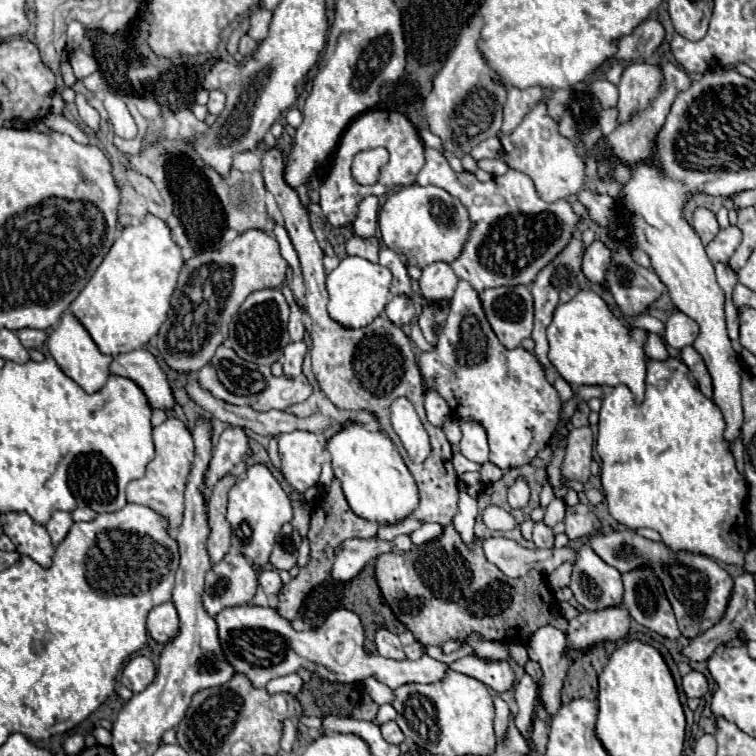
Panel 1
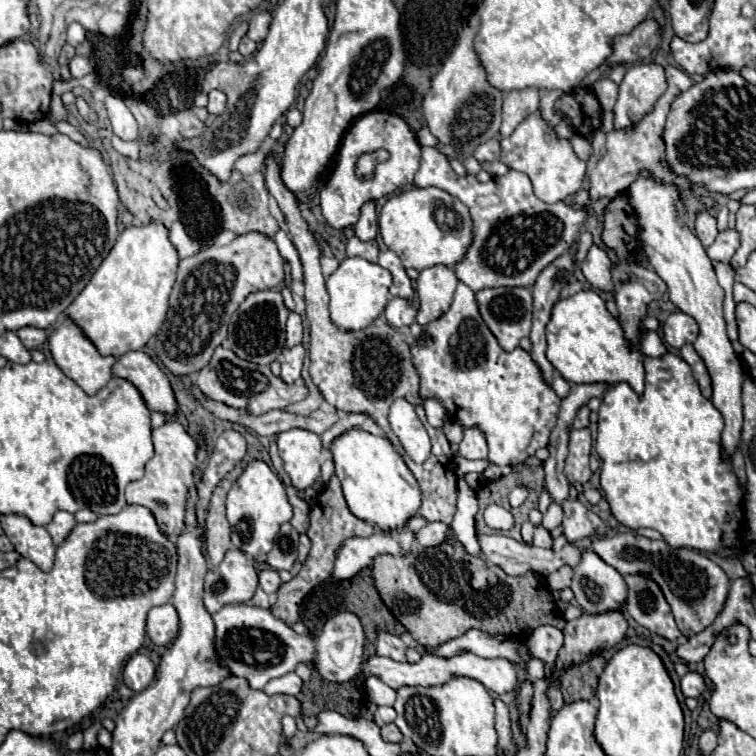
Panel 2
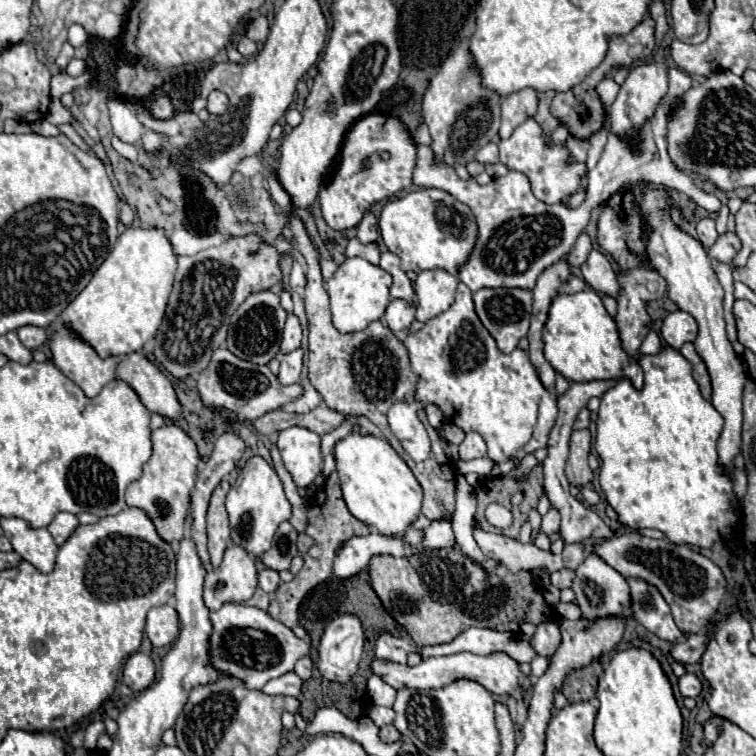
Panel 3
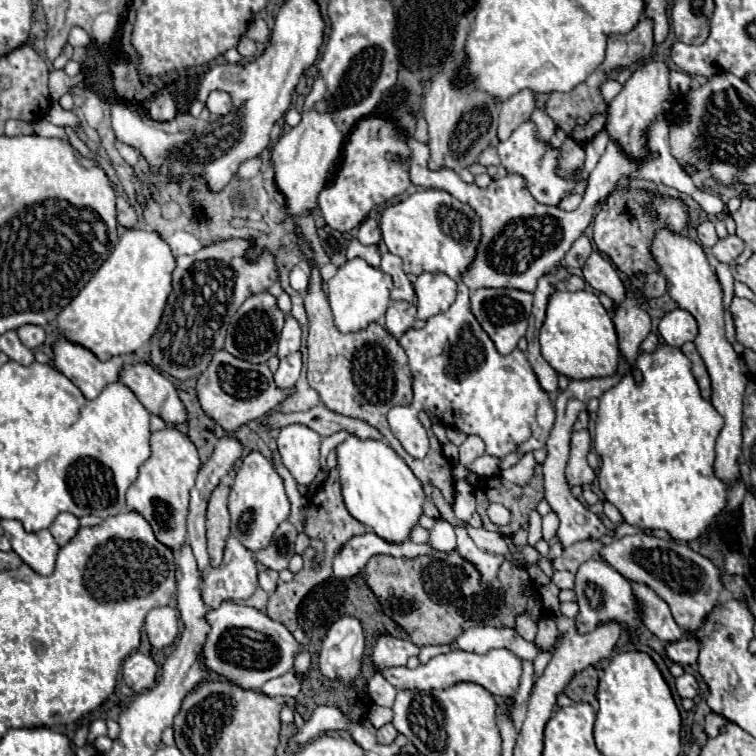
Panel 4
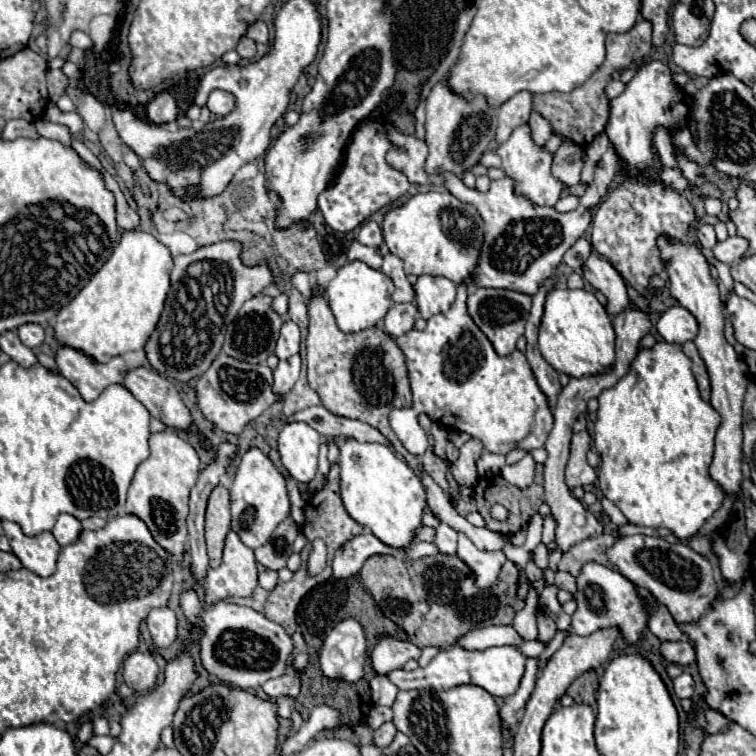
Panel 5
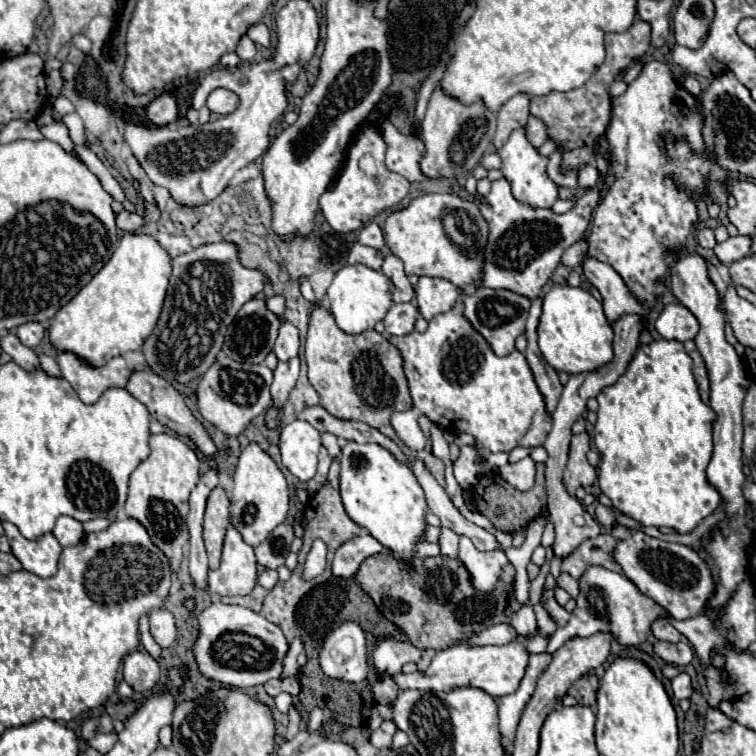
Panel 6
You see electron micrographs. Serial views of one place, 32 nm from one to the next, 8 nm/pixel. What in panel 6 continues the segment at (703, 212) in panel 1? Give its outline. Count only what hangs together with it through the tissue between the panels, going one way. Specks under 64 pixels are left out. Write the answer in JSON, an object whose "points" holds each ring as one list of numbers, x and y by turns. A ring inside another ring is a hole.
{"points":[[700,228,698,230,698,242,700,242,702,248,714,248,716,246,714,230,712,228]]}

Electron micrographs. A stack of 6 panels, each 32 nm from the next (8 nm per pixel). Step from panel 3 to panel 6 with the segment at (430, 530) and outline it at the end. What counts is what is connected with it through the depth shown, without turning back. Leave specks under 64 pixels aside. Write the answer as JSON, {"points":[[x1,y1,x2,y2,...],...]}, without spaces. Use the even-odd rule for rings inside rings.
{"points":[[440,526,440,538,438,538,438,546,440,546,440,552,444,556,450,556,450,558,456,558,458,554,458,534,446,526]]}

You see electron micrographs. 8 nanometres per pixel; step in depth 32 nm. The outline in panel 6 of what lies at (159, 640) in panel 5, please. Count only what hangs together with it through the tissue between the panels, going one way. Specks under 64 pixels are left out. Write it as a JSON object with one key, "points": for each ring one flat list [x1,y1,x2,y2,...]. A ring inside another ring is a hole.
{"points":[[158,608,150,612,150,634,152,638,162,646,168,648,176,640,176,624,174,624,174,614]]}

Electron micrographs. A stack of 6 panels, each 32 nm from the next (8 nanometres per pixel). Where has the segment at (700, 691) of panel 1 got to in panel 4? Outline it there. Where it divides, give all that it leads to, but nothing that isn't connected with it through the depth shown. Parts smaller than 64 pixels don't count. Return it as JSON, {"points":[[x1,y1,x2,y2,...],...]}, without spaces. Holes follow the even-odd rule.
{"points":[[682,674,680,678,676,678,676,688,682,698,694,698,698,694,698,682,692,674]]}

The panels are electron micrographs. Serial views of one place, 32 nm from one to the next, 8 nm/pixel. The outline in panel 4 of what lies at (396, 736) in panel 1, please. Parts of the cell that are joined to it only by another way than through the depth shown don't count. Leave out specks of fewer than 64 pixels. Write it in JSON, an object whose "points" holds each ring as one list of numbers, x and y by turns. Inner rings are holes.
{"points":[[386,724,386,726,382,726,380,730,378,730,378,742,382,742,382,744,392,744,394,740,396,740,396,736,398,736,398,732,396,732,396,728,392,726,392,724]]}

